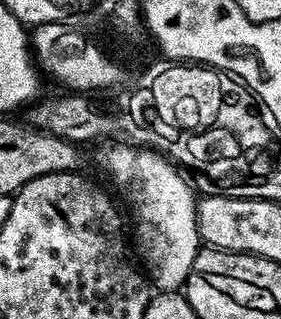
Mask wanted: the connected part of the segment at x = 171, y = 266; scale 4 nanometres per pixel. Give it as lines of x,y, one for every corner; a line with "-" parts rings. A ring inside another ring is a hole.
109,144
109,148
104,153
104,169
108,172
108,177
110,180
116,184
115,192
125,197
126,200
132,201
128,205
128,209
132,212
132,221
136,224
136,245
134,241
134,249
140,252
139,260
142,262
143,268
146,270
147,276
150,278
151,284
155,286
157,290
160,291
176,291
181,288
187,282
190,271
192,270
192,260
196,258
198,250
201,248
202,242
200,240
200,232
196,226
196,206
198,204
197,194
194,192
192,185
190,184
189,178
184,177
179,168
172,161
170,161
163,154
158,153
152,149
136,148
134,146
119,145
119,144

